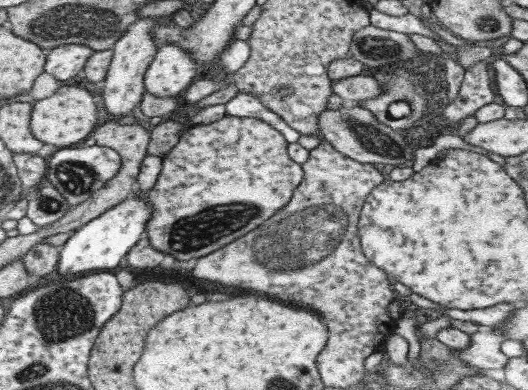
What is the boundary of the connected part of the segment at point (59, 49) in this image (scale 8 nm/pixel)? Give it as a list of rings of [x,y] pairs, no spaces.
[[[61,45],[46,51],[43,72],[49,73],[58,81],[69,80],[81,73],[83,64],[93,53],[85,45]]]

